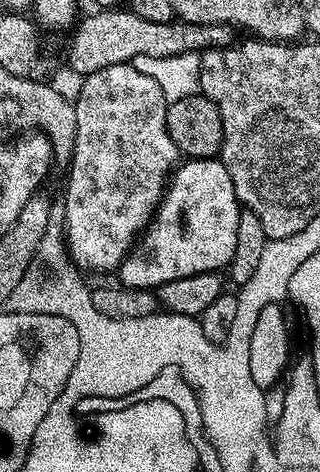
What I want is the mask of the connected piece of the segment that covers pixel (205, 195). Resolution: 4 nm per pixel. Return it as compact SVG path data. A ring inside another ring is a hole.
M192 158L183 161L181 165L175 169L167 185L166 193L162 195L162 203L158 205L158 211L154 214L154 217L150 219L150 224L141 235L140 241L135 244L130 250L130 253L119 262L116 271L117 281L128 288L157 291L158 287L168 284L168 280L176 280L180 276L196 276L200 272L212 272L213 270L219 272L225 271L232 260L232 252L236 252L236 224L238 223L239 213L240 203L236 192L232 188L232 176L228 176L228 168L224 163L218 158Z

